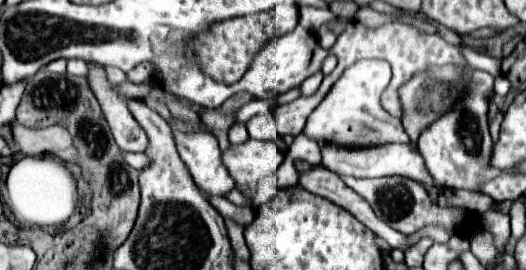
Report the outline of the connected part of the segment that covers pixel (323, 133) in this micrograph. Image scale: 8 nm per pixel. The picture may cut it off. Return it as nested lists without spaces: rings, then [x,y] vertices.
[[[361,59],[359,63],[353,63],[347,71],[343,71],[343,75],[335,81],[335,85],[331,87],[327,97],[309,115],[307,127],[305,127],[303,133],[309,135],[313,141],[331,141],[331,143],[345,145],[345,147],[371,147],[371,145],[383,145],[383,143],[409,143],[411,139],[403,131],[401,121],[397,117],[389,115],[379,103],[379,97],[385,91],[385,87],[389,85],[389,81],[391,81],[391,65],[387,61],[383,61],[383,59]]]

